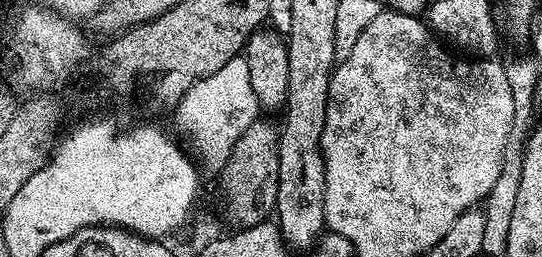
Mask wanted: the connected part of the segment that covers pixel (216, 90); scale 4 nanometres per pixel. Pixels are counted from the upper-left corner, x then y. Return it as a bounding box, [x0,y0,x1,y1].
[173,57,261,167]

